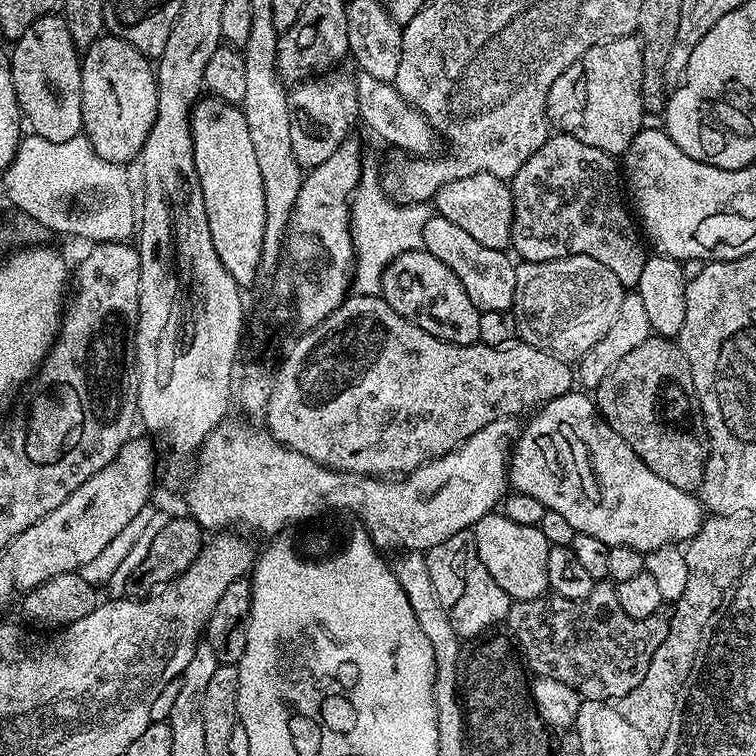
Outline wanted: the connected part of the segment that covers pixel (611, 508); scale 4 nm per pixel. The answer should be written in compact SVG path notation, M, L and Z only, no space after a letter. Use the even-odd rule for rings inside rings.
M580 390L567 392L558 398L548 401L532 418L533 420L525 428L523 425L522 431L515 437L510 449L508 483L515 491L522 494L530 494L530 498L538 498L538 502L542 502L544 509L562 514L562 518L566 518L566 522L570 522L570 526L574 526L576 533L581 532L582 534L590 534L590 538L599 538L601 542L606 542L609 548L628 546L647 554L668 545L675 545L678 542L675 540L687 542L698 534L701 524L706 519L705 509L699 499L691 492L678 490L678 486L670 486L670 482L666 482L666 478L658 478L658 474L654 474L654 470L650 470L650 466L646 466L646 462L642 462L642 458L638 458L638 454L634 454L634 450L630 450L628 443L604 421L603 416L597 412L595 399L591 395L585 394Z

